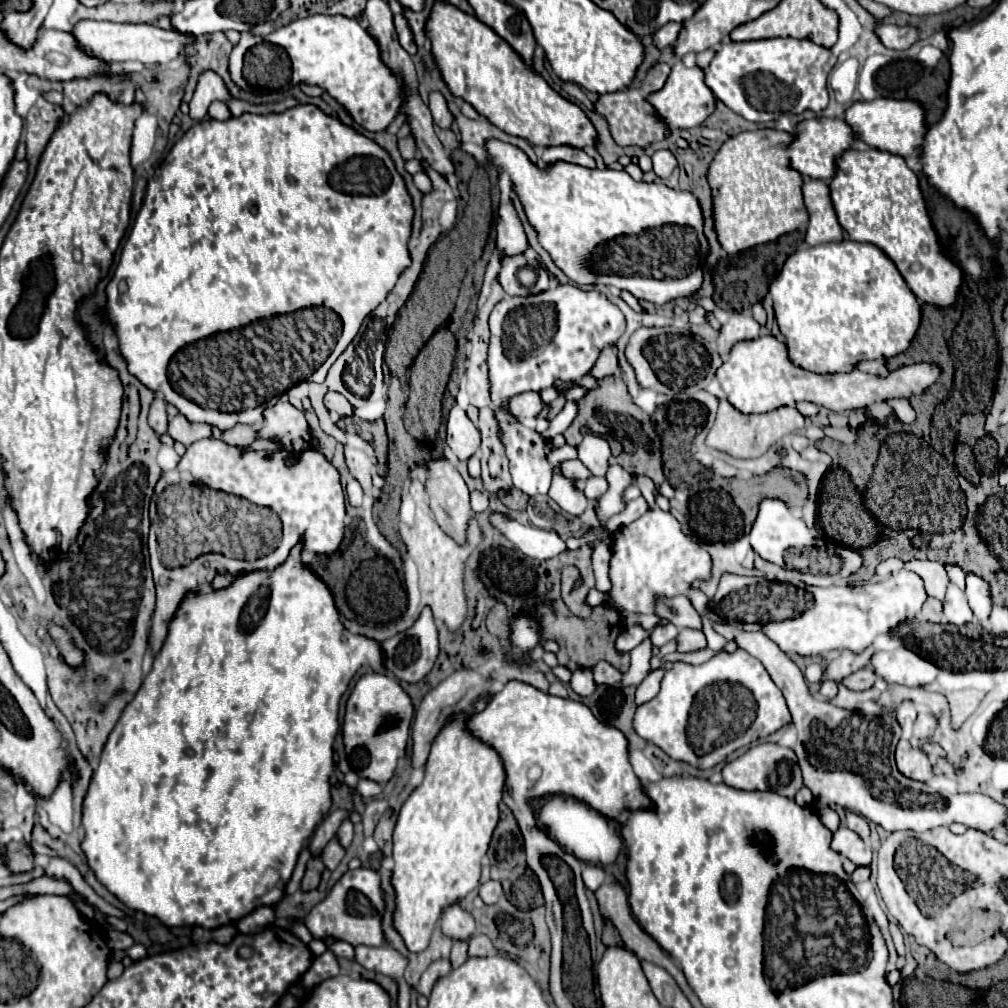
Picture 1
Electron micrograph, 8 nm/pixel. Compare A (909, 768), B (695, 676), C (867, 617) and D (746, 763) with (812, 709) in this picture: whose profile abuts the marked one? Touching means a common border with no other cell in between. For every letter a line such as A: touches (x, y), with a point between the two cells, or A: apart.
A: touches (895, 760)
B: touches (770, 679)
C: touches (774, 643)
D: touches (798, 766)

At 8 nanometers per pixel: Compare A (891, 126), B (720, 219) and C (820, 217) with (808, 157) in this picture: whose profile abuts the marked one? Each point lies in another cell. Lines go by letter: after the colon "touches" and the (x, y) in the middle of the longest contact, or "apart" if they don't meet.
A: touches (850, 129)
B: touches (788, 158)
C: touches (816, 179)

